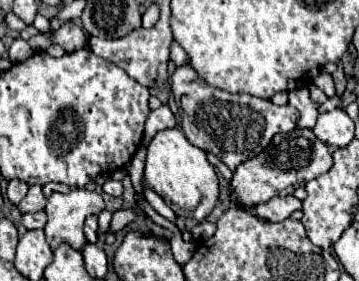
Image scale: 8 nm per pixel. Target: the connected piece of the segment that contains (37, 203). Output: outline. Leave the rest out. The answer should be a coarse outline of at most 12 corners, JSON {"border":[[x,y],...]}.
{"border":[[31,186],[21,200],[19,210],[41,212],[45,210],[47,198],[41,186]]}

